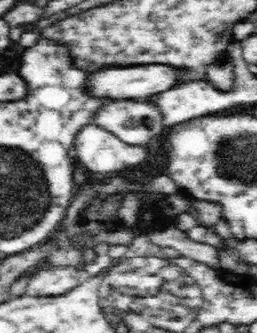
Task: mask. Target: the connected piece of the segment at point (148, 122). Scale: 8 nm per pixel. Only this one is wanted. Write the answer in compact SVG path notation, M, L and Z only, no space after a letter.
M121 100L105 106L92 121L109 128L117 139L133 147L147 146L161 132L161 113L149 102Z

